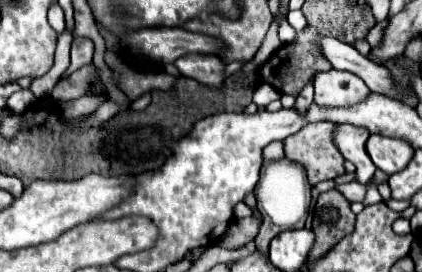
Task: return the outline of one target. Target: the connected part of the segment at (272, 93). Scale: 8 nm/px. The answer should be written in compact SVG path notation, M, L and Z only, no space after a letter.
M259 85L255 89L255 93L253 93L253 103L257 103L257 107L263 109L263 107L267 107L271 101L275 101L279 97L281 97L281 93L277 89L273 89L271 85Z

